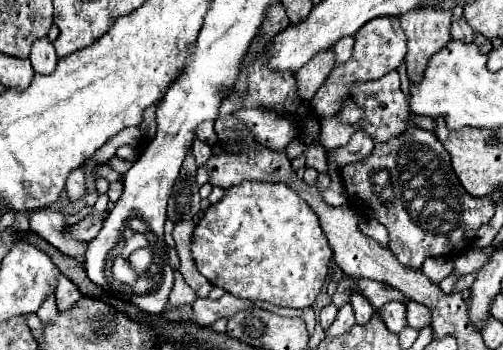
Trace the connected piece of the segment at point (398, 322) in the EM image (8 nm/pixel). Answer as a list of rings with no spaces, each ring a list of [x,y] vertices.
[[[386,303],[386,307],[380,309],[382,317],[384,317],[384,323],[386,327],[392,331],[392,333],[400,333],[408,323],[406,323],[406,305],[404,303]]]

